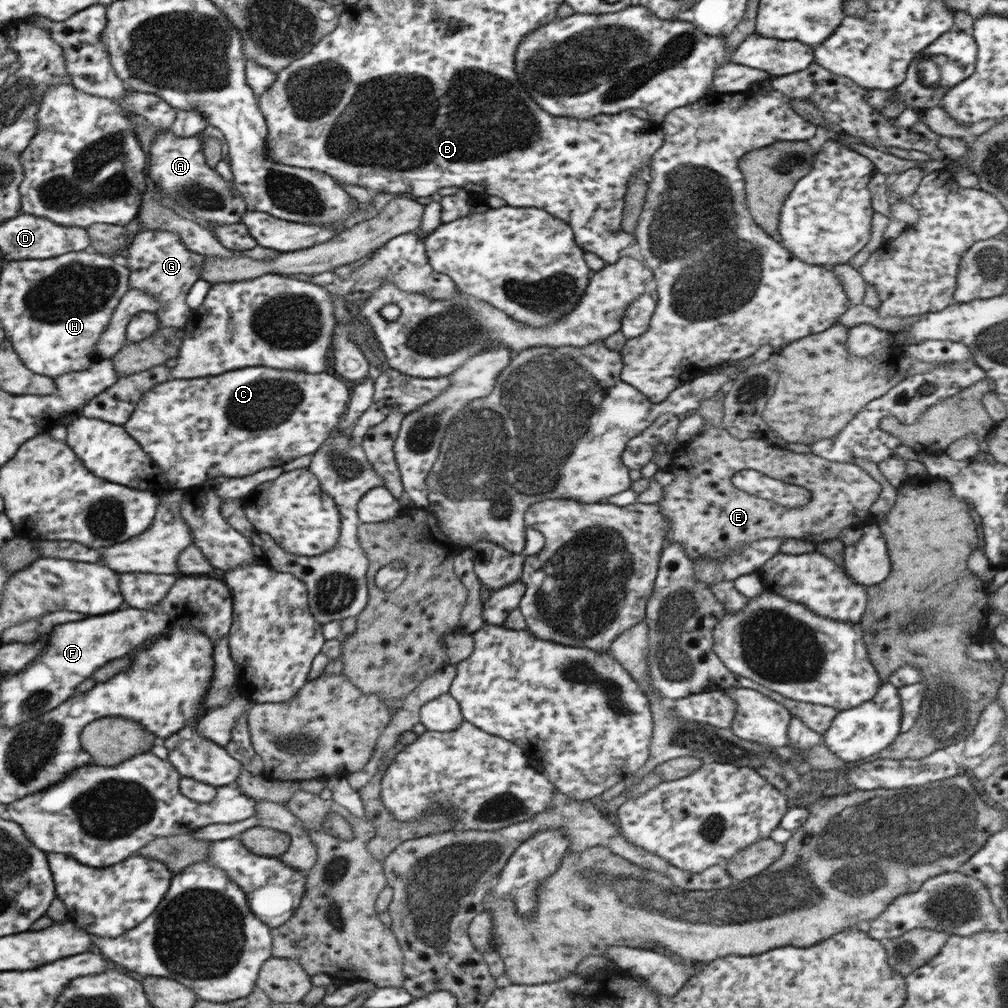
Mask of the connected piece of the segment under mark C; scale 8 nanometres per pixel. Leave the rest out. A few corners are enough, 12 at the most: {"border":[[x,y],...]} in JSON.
{"border":[[252,366],[123,426],[181,492],[312,455],[351,390]]}

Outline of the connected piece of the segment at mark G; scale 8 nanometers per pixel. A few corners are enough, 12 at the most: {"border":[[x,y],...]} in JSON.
{"border":[[140,230],[131,289],[158,297],[160,326],[184,328],[205,256],[172,232]]}

